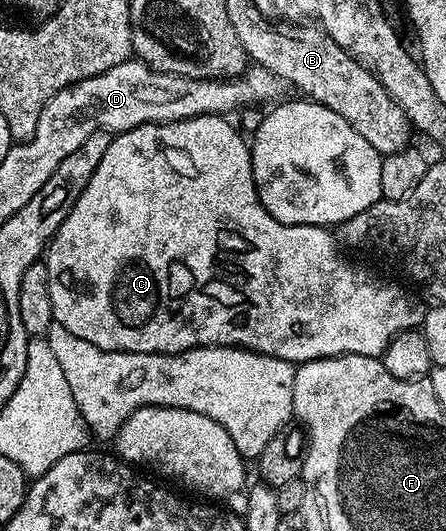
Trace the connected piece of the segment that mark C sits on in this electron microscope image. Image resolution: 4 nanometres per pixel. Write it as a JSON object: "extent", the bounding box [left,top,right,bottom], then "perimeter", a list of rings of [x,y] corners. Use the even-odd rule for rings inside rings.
{"extent":[43,116,426,365],"perimeter":[[[196,116],[190,120],[176,120],[170,124],[144,124],[126,132],[118,132],[110,139],[107,154],[103,154],[103,162],[99,162],[99,166],[95,166],[95,174],[91,174],[91,182],[87,182],[87,186],[83,190],[83,194],[79,194],[71,214],[67,214],[67,218],[63,218],[59,230],[53,235],[53,239],[49,241],[43,253],[43,263],[47,266],[47,286],[51,290],[51,310],[53,311],[54,321],[67,326],[67,330],[71,330],[71,334],[75,334],[75,338],[83,338],[83,342],[91,342],[91,346],[99,346],[103,350],[111,350],[112,352],[162,352],[168,356],[173,356],[176,352],[185,352],[188,348],[211,348],[214,346],[219,348],[246,348],[259,354],[291,360],[294,365],[304,364],[307,360],[318,360],[328,356],[346,356],[347,354],[381,358],[387,350],[388,344],[401,331],[420,329],[425,323],[426,305],[421,305],[403,285],[396,284],[393,280],[384,280],[383,277],[376,276],[371,269],[360,268],[359,265],[345,260],[344,254],[346,255],[346,253],[339,247],[336,235],[328,227],[319,224],[284,224],[275,218],[271,218],[271,214],[267,214],[267,210],[259,202],[259,194],[253,181],[253,154],[250,141],[246,137],[244,140],[237,133],[236,126],[228,124],[227,121],[228,119],[225,116]]]}

